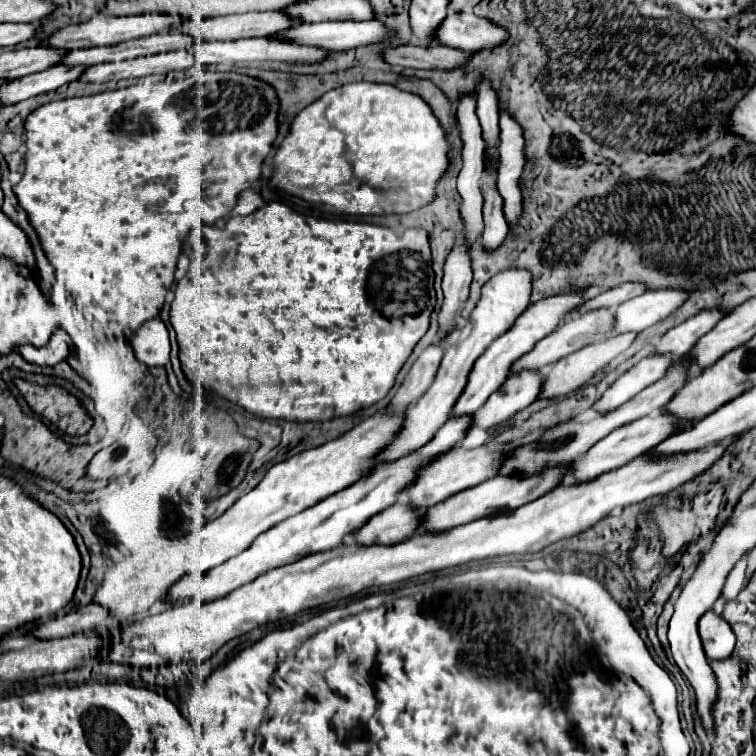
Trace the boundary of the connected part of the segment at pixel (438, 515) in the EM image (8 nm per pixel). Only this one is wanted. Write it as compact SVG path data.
M560 465L554 469L542 471L534 477L526 477L526 479L510 475L510 473L502 473L492 479L486 479L484 483L480 483L476 487L464 489L464 491L452 495L450 499L436 503L434 507L428 507L424 511L424 515L420 515L420 529L428 531L428 533L440 533L440 531L454 529L462 523L472 523L474 519L482 519L482 517L488 517L488 515L494 515L500 511L512 511L516 507L522 507L524 503L530 503L532 499L538 499L540 495L552 491L556 487L556 479L560 479L560 471L564 471L564 467L568 467L568 465Z

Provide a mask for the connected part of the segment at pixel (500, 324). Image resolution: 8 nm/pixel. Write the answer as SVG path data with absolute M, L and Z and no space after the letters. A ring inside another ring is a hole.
M512 269L512 271L502 271L500 275L494 275L482 287L482 297L480 297L470 321L464 325L460 335L456 335L456 339L450 343L432 387L426 391L424 397L420 397L416 401L416 407L412 407L412 411L408 411L408 415L404 417L404 423L402 423L400 431L394 435L392 443L388 443L384 447L384 451L380 451L376 455L376 459L372 461L370 469L364 475L370 475L372 469L376 469L382 463L392 463L394 459L400 459L400 457L424 447L424 443L428 443L428 439L432 439L432 435L450 419L452 403L456 403L456 399L460 397L460 391L464 389L464 383L468 381L468 373L472 371L476 359L486 351L486 347L496 337L504 335L514 325L514 321L522 315L522 311L528 307L530 291L532 291L530 281L532 279L530 279L528 271Z

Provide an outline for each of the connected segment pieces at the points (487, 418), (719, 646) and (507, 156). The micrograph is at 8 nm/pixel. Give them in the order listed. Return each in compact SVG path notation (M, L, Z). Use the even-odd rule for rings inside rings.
M524 371L524 375L518 375L518 379L508 377L504 381L504 385L500 387L500 391L496 391L492 397L488 397L484 407L480 407L476 411L468 433L472 429L486 431L494 425L504 423L506 419L510 419L512 415L516 415L518 411L522 411L530 403L534 403L538 393L540 393L540 373Z
M716 611L704 613L698 623L698 629L708 659L726 659L728 655L732 655L736 635L720 613Z
M504 107L498 111L500 115L500 133L498 133L498 175L496 189L504 199L502 211L508 225L516 225L522 215L522 169L524 169L524 131L514 115L510 115Z

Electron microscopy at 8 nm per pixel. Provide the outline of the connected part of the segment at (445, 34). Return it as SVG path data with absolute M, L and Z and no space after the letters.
M472 11L450 13L434 31L434 39L440 45L460 51L478 51L484 47L498 47L508 39L502 27L492 27L486 19L476 17Z

